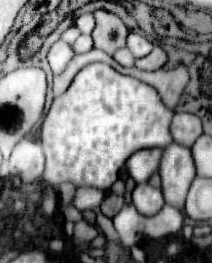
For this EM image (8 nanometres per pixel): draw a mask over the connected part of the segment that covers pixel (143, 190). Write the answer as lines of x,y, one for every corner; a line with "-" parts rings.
140,183
132,191
132,203
138,211
142,211
142,215
154,215
162,209
164,197
162,197
162,191
152,187
150,183

